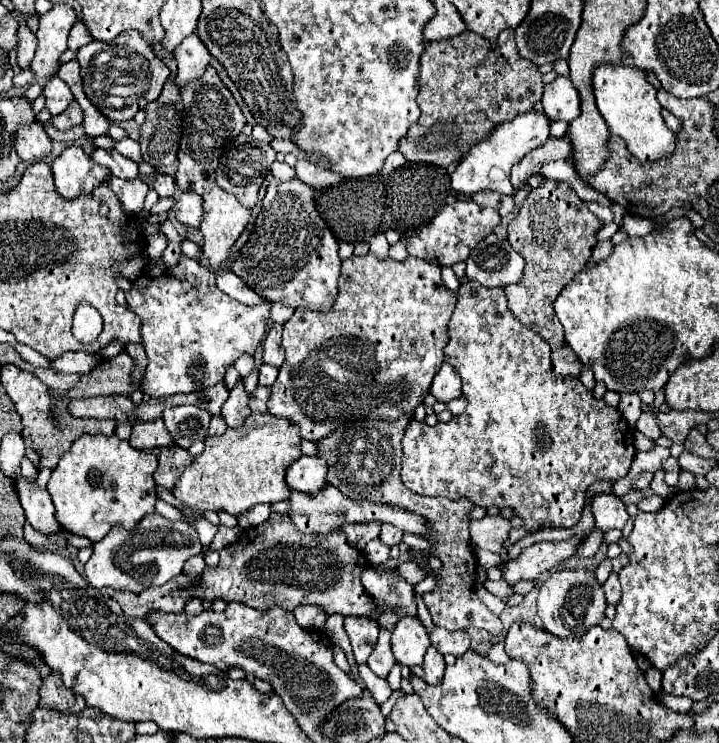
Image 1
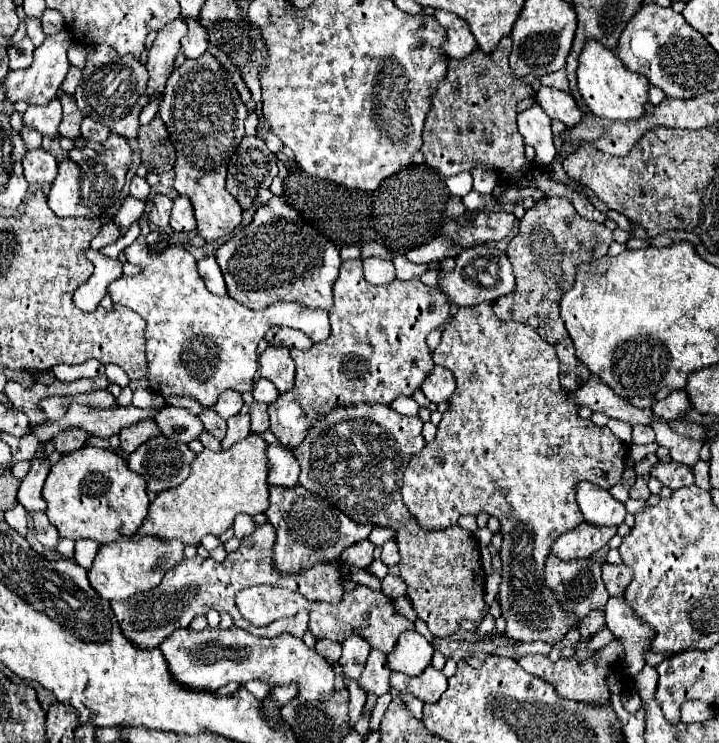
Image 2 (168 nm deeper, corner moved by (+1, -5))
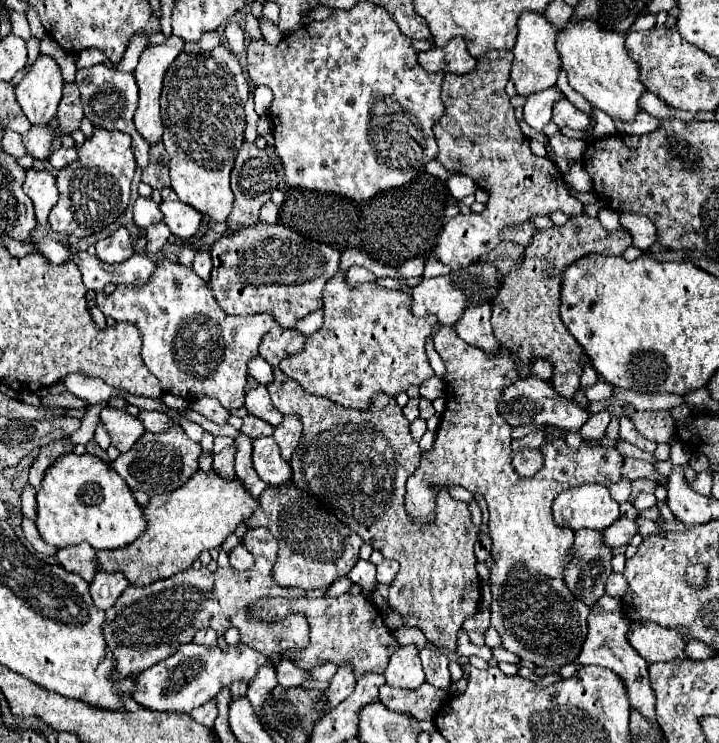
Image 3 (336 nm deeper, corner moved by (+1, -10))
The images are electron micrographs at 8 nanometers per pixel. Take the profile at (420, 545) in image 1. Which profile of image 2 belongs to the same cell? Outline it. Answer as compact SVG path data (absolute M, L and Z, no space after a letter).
M375 527L368 539L375 546L381 547L387 541L395 539L395 531L389 527Z

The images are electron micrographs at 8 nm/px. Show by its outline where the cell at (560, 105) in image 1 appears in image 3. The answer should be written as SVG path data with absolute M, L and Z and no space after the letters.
M561 100L553 108L553 122L559 128L571 128L571 130L585 130L589 126L589 116L575 108L569 100Z

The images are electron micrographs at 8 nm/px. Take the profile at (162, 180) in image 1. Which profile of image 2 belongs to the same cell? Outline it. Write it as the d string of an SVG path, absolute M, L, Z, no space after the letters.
M157 193L157 195L153 197L153 207L151 207L151 213L149 213L151 223L157 225L159 229L165 229L165 227L169 225L171 207L173 207L171 197L167 197L167 195L163 195L163 193Z

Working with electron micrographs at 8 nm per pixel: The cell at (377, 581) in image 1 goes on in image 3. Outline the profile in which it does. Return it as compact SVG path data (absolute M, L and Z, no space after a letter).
M343 594L339 598L315 600L297 598L293 602L285 602L285 598L267 598L265 602L261 602L261 606L257 606L257 614L261 614L261 618L283 618L285 614L293 612L303 614L309 622L307 650L287 650L285 654L285 658L289 658L301 670L313 670L325 662L333 662L337 666L351 664L353 674L359 680L367 672L383 674L391 654L399 648L397 640L385 626L383 616L369 602L365 602L363 594Z

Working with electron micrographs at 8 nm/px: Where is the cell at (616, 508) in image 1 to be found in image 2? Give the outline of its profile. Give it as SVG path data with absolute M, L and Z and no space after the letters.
M587 481L577 485L577 503L585 521L599 527L617 527L625 521L627 515L623 503L615 501L607 489Z

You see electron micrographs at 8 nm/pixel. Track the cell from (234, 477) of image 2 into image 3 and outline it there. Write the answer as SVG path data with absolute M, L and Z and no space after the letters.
M213 470L209 474L193 474L179 490L149 498L149 504L143 506L143 518L147 522L143 536L125 548L97 552L97 572L121 572L131 586L147 586L185 572L203 550L219 548L255 508L257 500L245 494L237 478L229 482L219 478Z

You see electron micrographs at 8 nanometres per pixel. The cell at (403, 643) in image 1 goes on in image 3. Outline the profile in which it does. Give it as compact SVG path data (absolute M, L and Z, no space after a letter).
M403 646L393 652L393 658L389 660L389 666L385 670L389 686L407 688L407 690L421 688L421 684L425 682L425 674L417 652L419 650L415 646Z

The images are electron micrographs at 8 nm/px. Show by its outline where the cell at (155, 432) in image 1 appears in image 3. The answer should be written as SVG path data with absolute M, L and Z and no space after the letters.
M109 406L101 410L101 424L107 428L111 436L111 444L119 452L127 452L133 446L133 442L137 442L137 438L145 432L145 428L141 426L141 422L137 422L135 416L131 416L125 410L109 408Z

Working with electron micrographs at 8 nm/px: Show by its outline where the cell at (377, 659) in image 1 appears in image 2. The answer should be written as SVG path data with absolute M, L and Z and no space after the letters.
M371 649L365 671L359 679L361 689L367 693L371 691L375 695L383 695L389 691L389 675L391 675L391 669L387 665L387 655L381 653L379 649Z

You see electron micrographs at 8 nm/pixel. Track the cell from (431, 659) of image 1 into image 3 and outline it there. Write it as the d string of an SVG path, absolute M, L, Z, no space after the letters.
M423 684L417 690L397 690L391 686L381 686L379 702L393 712L407 712L417 720L433 720L437 710L449 700L449 690L437 690L431 684Z

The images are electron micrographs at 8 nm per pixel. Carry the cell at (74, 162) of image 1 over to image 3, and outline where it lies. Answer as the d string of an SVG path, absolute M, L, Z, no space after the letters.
M97 126L79 148L79 158L57 174L59 202L49 214L51 230L63 236L85 238L107 228L125 212L129 204L133 172L135 158L131 152L131 136L119 130L103 130Z

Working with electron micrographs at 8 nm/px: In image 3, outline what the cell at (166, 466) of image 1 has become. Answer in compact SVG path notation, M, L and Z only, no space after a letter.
M173 426L161 434L145 432L129 452L119 454L117 460L111 462L115 472L127 482L131 490L143 490L149 496L173 492L181 488L195 472L197 460L201 456L201 444L193 442L181 426Z

